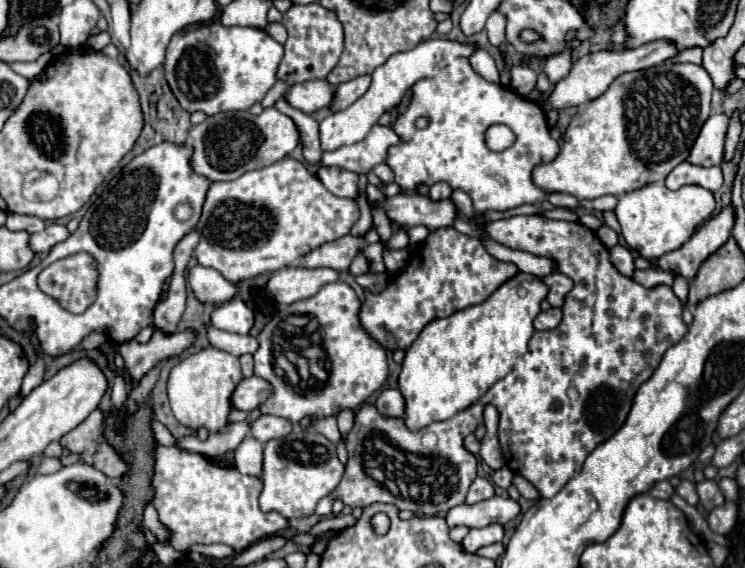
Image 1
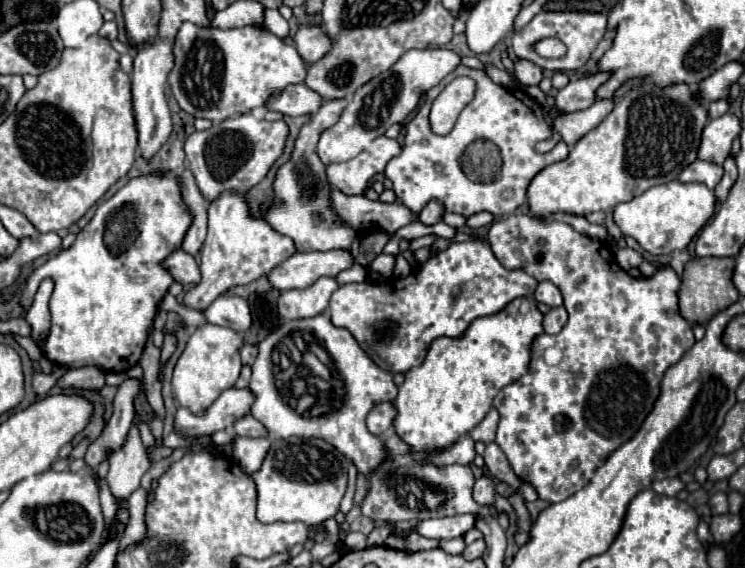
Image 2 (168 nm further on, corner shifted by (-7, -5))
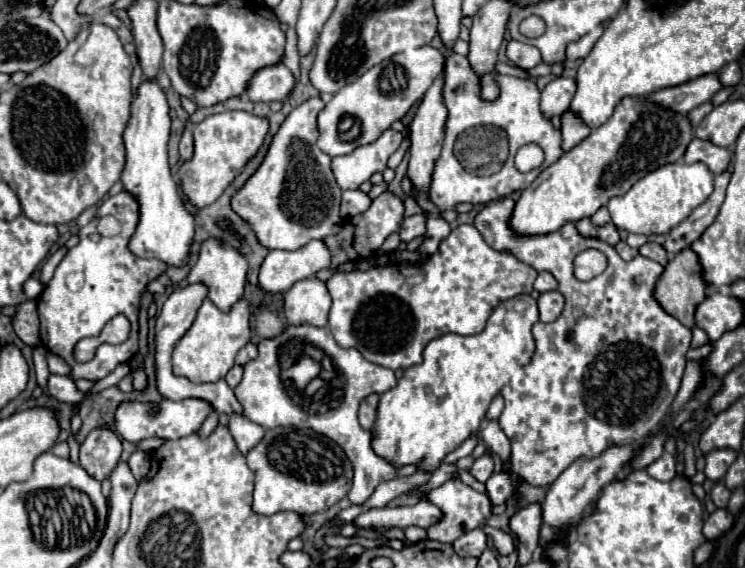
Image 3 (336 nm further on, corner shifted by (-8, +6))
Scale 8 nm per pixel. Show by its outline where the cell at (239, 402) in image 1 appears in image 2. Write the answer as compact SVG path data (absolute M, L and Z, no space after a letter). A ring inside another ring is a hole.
M231 387L219 395L219 399L205 411L205 415L195 417L185 407L179 407L175 415L175 431L183 435L213 435L219 429L231 429L231 425L249 415L255 395L251 389Z

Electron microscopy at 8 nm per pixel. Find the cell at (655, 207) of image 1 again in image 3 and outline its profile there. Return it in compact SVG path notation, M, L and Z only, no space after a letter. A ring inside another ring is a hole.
M664 164L654 172L640 178L624 196L612 198L608 202L608 212L618 230L626 230L628 234L668 234L676 224L680 224L694 208L706 202L706 198L714 190L714 174L706 164Z

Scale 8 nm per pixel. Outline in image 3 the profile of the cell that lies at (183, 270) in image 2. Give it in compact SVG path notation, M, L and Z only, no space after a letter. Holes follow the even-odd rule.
M146 80L138 88L138 96L132 102L132 118L124 132L126 142L126 166L122 172L122 190L130 192L138 200L138 226L128 242L128 250L138 258L158 258L170 266L182 266L188 260L188 250L194 238L194 216L184 208L182 196L178 194L176 180L170 174L168 166L168 136L170 136L170 106L166 102L166 94L160 90L156 80Z

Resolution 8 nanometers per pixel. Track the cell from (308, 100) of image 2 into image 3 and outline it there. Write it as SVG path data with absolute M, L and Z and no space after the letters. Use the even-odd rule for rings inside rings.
M284 64L260 68L248 82L246 96L252 102L274 102L286 100L294 90L294 76Z

